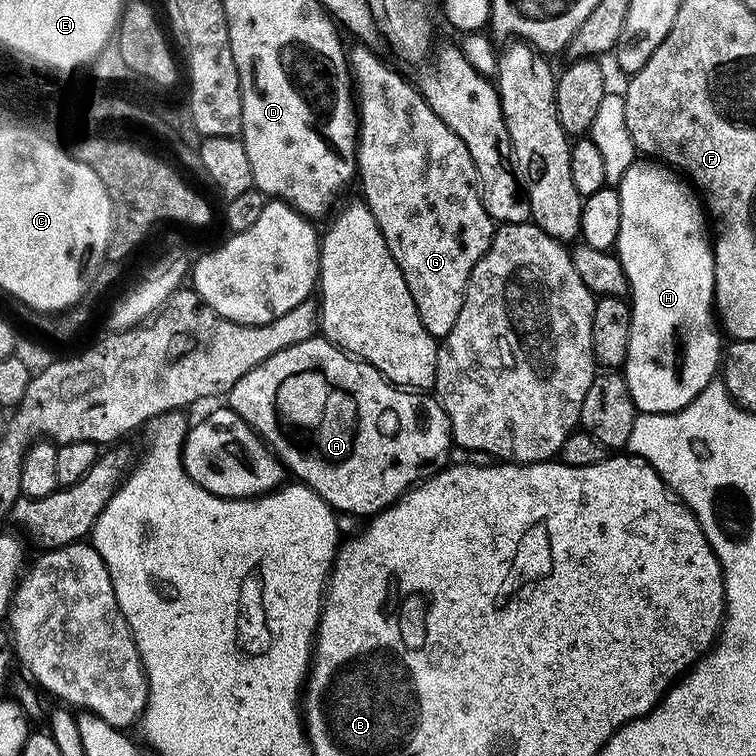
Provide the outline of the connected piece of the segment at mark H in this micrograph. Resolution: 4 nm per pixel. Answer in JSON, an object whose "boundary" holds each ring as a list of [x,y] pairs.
{"boundary":[[[648,158],[633,160],[618,187],[622,226],[618,230],[614,252],[620,257],[620,265],[628,279],[632,305],[630,350],[622,369],[624,381],[637,413],[680,412],[698,398],[722,364],[721,333],[714,315],[714,244],[706,223],[706,212],[701,197],[687,179],[681,178],[671,167]]]}

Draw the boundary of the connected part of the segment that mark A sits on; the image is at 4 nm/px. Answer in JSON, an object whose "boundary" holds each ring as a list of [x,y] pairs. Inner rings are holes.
{"boundary":[[[320,334],[311,336],[306,342],[298,342],[298,346],[290,346],[286,350],[274,354],[274,358],[266,358],[266,362],[262,362],[262,366],[254,366],[254,370],[250,370],[250,374],[238,378],[236,385],[228,391],[226,404],[227,407],[233,408],[266,441],[269,448],[276,453],[280,463],[291,475],[292,472],[296,475],[293,477],[299,483],[315,490],[333,510],[340,514],[349,512],[352,516],[371,518],[381,512],[383,508],[389,508],[408,489],[415,488],[429,474],[439,472],[441,468],[445,467],[447,460],[444,459],[447,458],[448,451],[453,451],[454,448],[452,427],[448,421],[448,415],[435,395],[421,394],[419,391],[407,388],[397,388],[377,368],[370,366],[364,360],[357,360],[355,356],[348,355],[337,344],[331,344]]]}

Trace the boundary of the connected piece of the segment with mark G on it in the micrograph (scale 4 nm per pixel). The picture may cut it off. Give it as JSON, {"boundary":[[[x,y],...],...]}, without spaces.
{"boundary":[[[356,42],[347,49],[348,66],[352,74],[354,95],[358,101],[358,135],[356,138],[356,170],[358,173],[358,185],[364,191],[363,199],[370,211],[374,214],[374,222],[378,222],[378,230],[382,230],[382,238],[386,238],[386,246],[390,246],[390,254],[394,254],[394,262],[398,262],[398,270],[402,270],[402,278],[406,278],[406,286],[410,286],[410,298],[414,298],[414,306],[418,306],[418,318],[422,318],[422,326],[431,336],[443,338],[454,330],[454,322],[458,322],[458,310],[462,310],[462,302],[466,294],[466,286],[478,258],[486,254],[486,250],[492,241],[494,221],[490,214],[486,214],[486,206],[482,206],[480,197],[480,185],[476,179],[476,167],[474,158],[470,158],[470,150],[466,150],[466,142],[430,110],[430,106],[424,101],[424,95],[415,83],[412,84],[400,72],[395,72],[388,64],[383,64],[376,57],[376,48],[363,42]]]}

